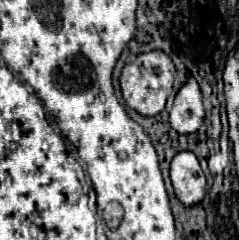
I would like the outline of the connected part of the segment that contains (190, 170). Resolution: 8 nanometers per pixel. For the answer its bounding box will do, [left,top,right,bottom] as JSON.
[170,152,206,206]

